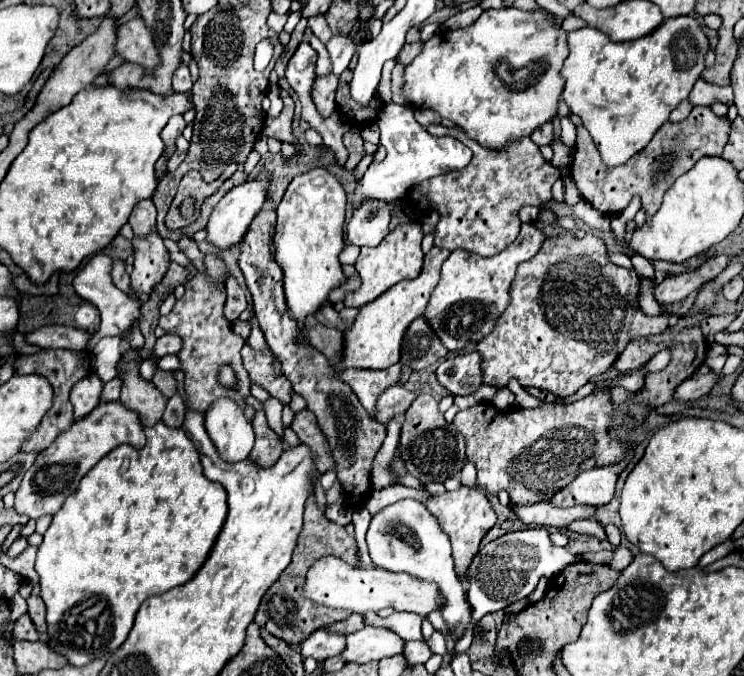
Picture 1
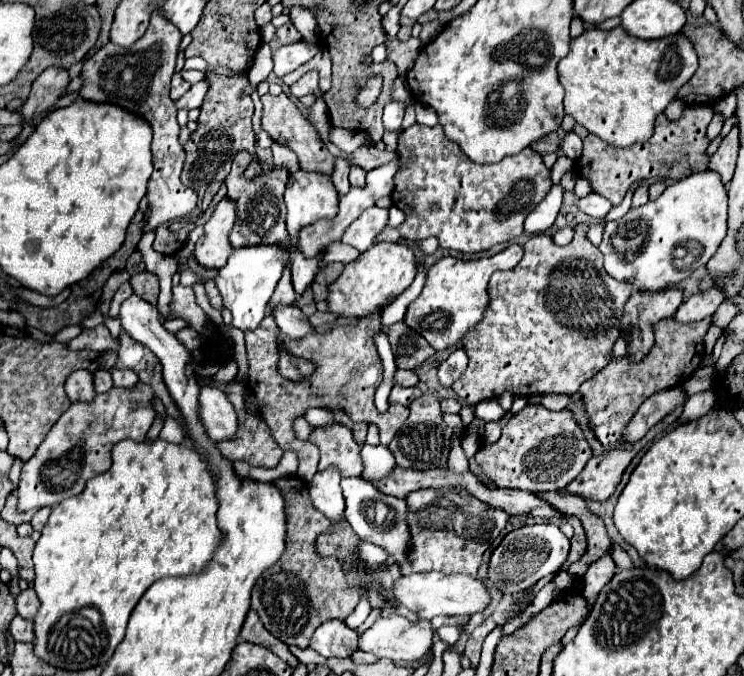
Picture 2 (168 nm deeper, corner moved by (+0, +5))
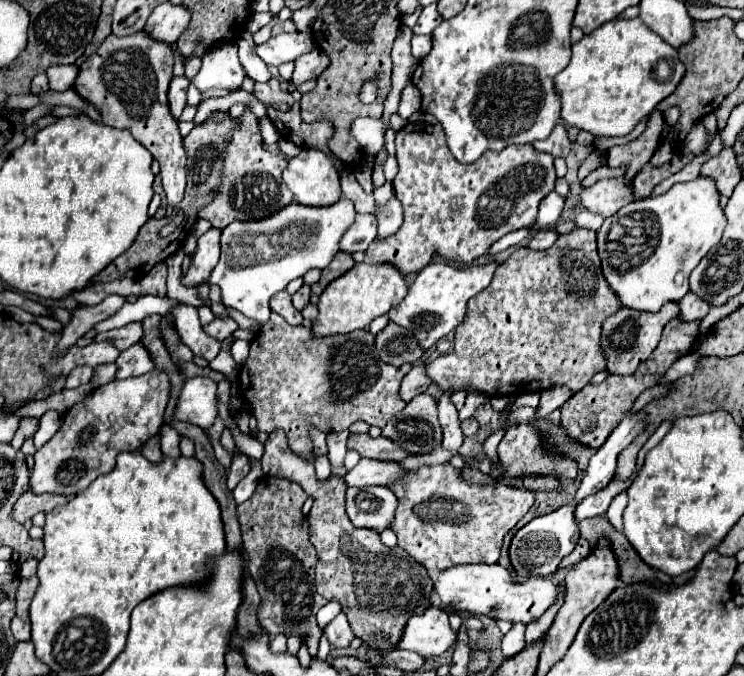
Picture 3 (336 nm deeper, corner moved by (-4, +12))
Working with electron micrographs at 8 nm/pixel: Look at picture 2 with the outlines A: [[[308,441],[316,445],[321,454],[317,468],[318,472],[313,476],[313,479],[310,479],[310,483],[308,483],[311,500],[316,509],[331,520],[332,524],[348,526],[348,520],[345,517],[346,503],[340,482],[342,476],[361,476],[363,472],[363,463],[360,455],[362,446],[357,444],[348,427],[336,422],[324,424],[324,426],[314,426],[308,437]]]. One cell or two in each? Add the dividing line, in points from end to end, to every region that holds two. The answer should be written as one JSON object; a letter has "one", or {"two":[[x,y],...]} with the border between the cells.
{"A":{"two":[[318,472],[333,465],[341,476]]}}

